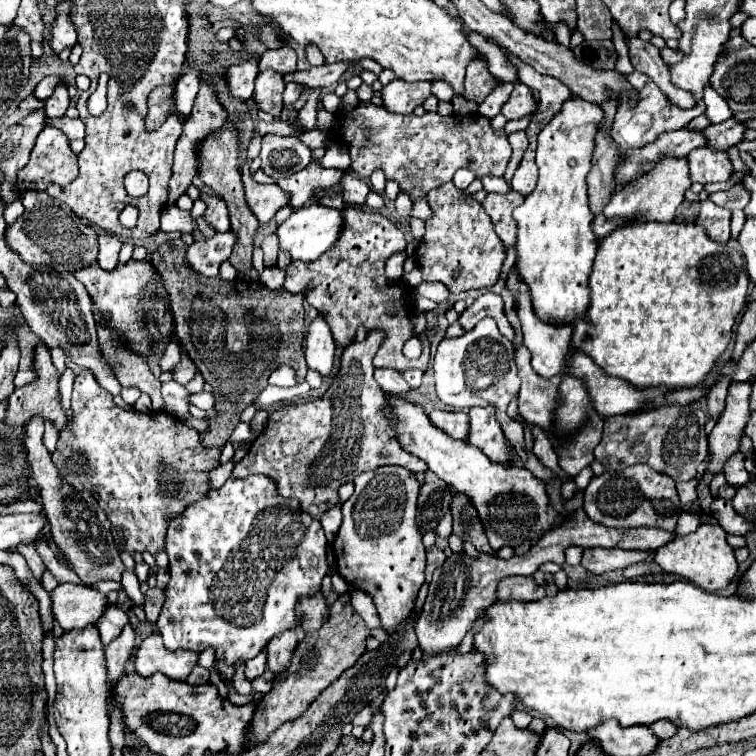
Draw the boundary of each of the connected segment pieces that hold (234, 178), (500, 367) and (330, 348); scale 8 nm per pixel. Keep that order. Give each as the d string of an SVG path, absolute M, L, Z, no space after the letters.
M226 121L222 129L216 129L198 145L198 177L204 185L208 185L220 199L226 201L232 221L232 231L238 237L238 243L234 247L234 253L230 257L230 263L238 269L238 277L244 277L244 271L252 267L252 249L254 249L254 235L258 229L258 221L254 213L250 213L250 207L246 205L244 189L242 189L242 173L238 169L238 131L236 127Z
M482 319L476 329L468 331L462 337L444 339L438 345L436 357L434 357L434 375L436 375L436 393L438 399L444 405L456 407L456 409L470 409L470 407L496 407L496 417L500 425L506 429L506 437L516 447L516 453L526 469L534 473L534 477L540 477L544 485L554 481L554 473L550 469L544 469L544 465L536 459L534 453L526 451L524 443L524 427L516 421L512 421L506 415L506 407L512 401L512 397L520 389L518 381L518 369L514 361L514 347L512 343L498 333L498 327L492 319Z
M324 313L308 325L306 329L306 361L308 369L318 371L320 375L330 375L334 367L334 349L336 343L330 333L330 325L324 319Z

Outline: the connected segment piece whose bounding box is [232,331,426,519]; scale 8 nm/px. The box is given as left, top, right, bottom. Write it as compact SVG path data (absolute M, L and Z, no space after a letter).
M372 331L364 341L348 345L342 351L338 377L334 377L332 385L318 401L310 401L306 405L286 405L270 413L264 431L252 441L248 455L236 463L232 477L248 477L252 473L264 473L276 481L278 493L282 497L298 499L306 513L310 513L314 519L320 519L322 513L340 503L338 487L348 481L354 481L354 477L364 471L372 471L382 465L400 465L410 469L412 473L424 473L426 463L418 461L418 457L400 449L394 437L394 429L390 427L388 415L384 415L388 413L388 405L380 385L374 381L374 365L372 365L374 353L382 343L382 337L384 337L382 331Z

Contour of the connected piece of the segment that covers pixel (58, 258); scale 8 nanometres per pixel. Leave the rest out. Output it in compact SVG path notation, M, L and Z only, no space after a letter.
M22 193L20 199L24 213L14 221L14 225L6 227L6 243L22 257L22 261L30 265L50 265L58 271L74 271L96 261L98 235L92 227L72 221L78 217L74 217L68 205L48 197L48 193Z

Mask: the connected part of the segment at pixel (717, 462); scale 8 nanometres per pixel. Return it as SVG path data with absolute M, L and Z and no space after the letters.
M732 383L728 389L728 399L726 399L726 409L718 423L714 425L710 433L710 465L708 473L704 475L704 483L710 483L714 473L712 471L722 471L724 461L738 451L738 441L744 433L744 427L750 419L750 409L748 409L748 397L750 397L752 385L750 383Z

